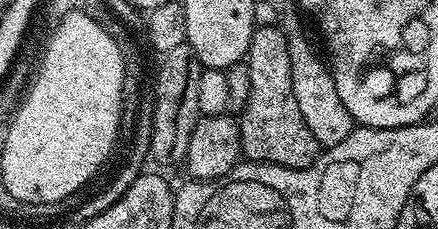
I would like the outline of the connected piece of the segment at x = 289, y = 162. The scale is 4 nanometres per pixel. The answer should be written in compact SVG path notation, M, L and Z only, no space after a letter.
M278 26L255 27L244 62L248 66L250 93L238 120L242 156L247 161L260 164L308 167L317 158L320 147L300 114L296 94L292 94L292 62L285 31Z

